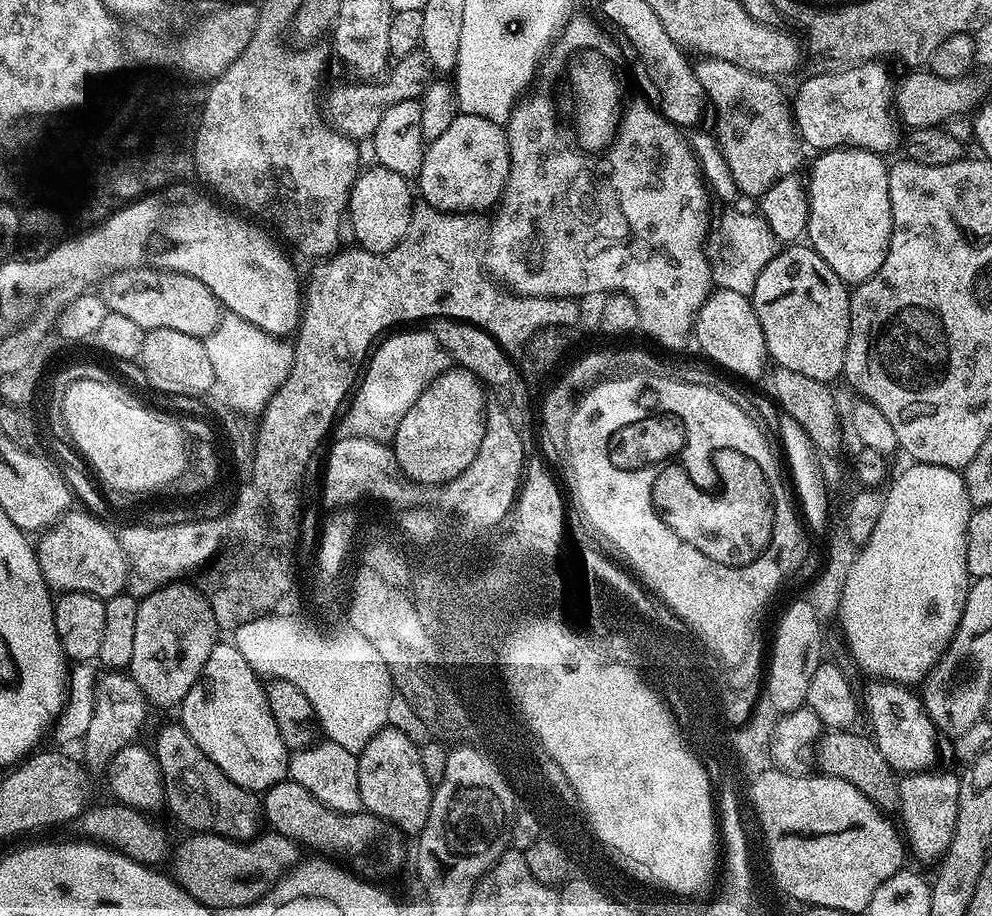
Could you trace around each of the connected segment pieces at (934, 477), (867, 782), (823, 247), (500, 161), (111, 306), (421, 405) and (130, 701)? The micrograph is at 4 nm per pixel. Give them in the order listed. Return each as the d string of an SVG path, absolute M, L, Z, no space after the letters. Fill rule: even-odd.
M915 462L909 463L907 466L909 468L893 482L892 489L887 489L886 506L882 506L882 518L878 518L878 526L874 526L874 534L870 534L868 541L859 549L860 564L856 564L856 568L852 568L852 576L848 576L848 592L844 592L844 628L848 628L848 637L846 637L843 643L846 645L846 648L852 651L853 658L872 675L872 678L879 678L881 681L891 682L897 686L916 686L919 680L921 683L936 668L940 660L943 659L944 652L947 651L948 644L951 643L956 634L956 628L960 625L960 619L964 613L964 607L968 598L968 589L970 587L970 577L968 574L968 523L974 511L972 504L968 501L968 491L964 485L964 477L957 469L943 468L942 466L934 466L933 464L917 464Z
M856 730L825 731L816 746L815 767L825 776L842 778L842 782L858 786L858 790L862 790L862 794L866 794L866 798L874 801L881 810L895 809L900 802L897 773L893 772L886 758L882 758L875 739L865 736L859 736Z
M833 148L819 153L820 156L812 164L812 174L808 174L808 201L810 202L810 218L806 240L810 247L818 253L838 274L838 278L849 286L861 284L868 280L882 266L890 246L892 233L892 211L890 210L890 182L888 181L889 165L884 164L885 157L879 152L871 152L865 148Z
M460 112L454 122L450 122L450 126L442 134L438 134L438 138L434 138L424 149L424 161L422 162L422 170L418 177L420 183L420 192L423 203L434 206L443 212L471 212L473 214L484 214L484 211L495 209L500 202L500 195L504 192L504 187L508 181L508 171L510 170L510 154L508 153L508 134L503 124L495 124L490 122L490 118L478 118L474 114L466 114Z
M148 270L144 284L116 284L112 292L105 291L103 297L109 312L123 314L125 318L138 322L138 326L145 330L165 328L207 338L219 326L222 317L220 301L205 284L198 282L198 278L171 270L165 271L163 275L159 271Z
M449 367L406 410L396 431L394 451L405 474L425 485L442 484L462 474L475 458L486 423L486 388L473 372Z
M108 670L97 679L94 685L96 705L92 708L92 717L84 728L84 760L83 763L94 771L103 773L108 763L127 744L137 739L136 731L144 722L144 708L146 701L142 690L132 680L131 675L120 670Z

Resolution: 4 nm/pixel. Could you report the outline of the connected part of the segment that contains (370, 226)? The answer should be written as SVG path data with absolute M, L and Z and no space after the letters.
M379 166L365 167L357 176L348 199L346 216L354 224L356 244L368 252L389 252L402 242L410 226L414 197L408 189L409 181Z

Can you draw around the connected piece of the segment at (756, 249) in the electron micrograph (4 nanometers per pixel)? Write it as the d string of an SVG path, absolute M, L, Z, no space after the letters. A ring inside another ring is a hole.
M732 208L725 210L727 211L721 217L720 215L717 217L713 228L709 231L708 243L706 245L712 280L719 289L724 288L732 290L734 293L750 296L758 280L758 274L766 268L766 263L772 261L777 255L780 243L770 230L769 224L765 222L764 217L759 213L752 215L741 214Z

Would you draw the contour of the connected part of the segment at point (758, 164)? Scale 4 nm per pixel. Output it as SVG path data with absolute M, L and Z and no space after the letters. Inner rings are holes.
M704 58L699 63L695 65L696 77L702 82L711 111L712 108L716 111L714 135L730 166L737 190L742 195L764 196L778 178L791 176L799 169L796 167L800 164L802 141L796 131L789 97L784 97L775 79L747 72L745 68L734 66L734 62Z

